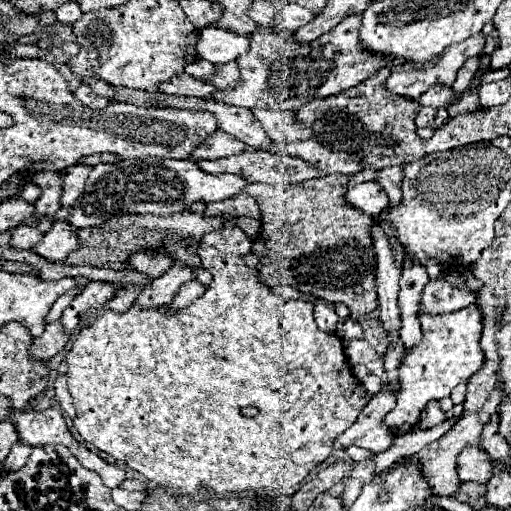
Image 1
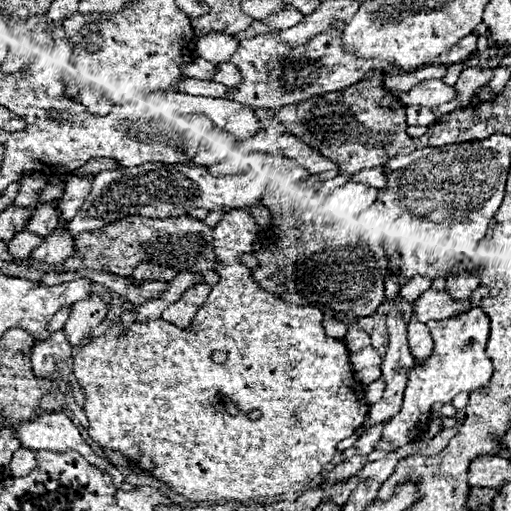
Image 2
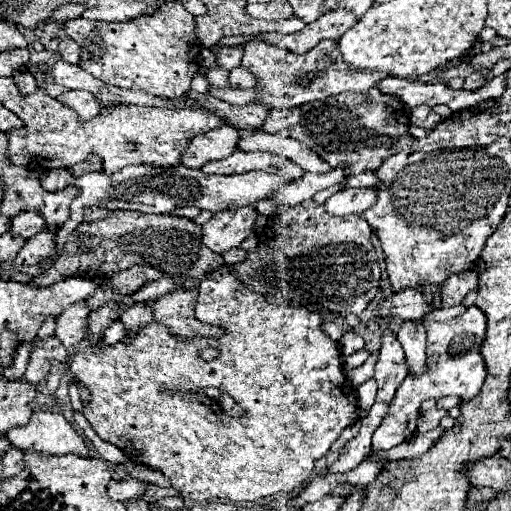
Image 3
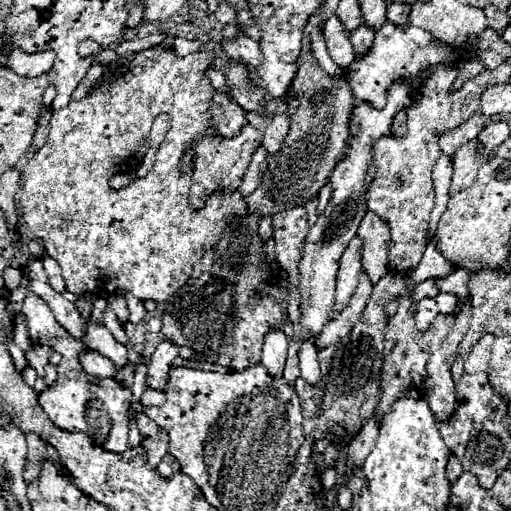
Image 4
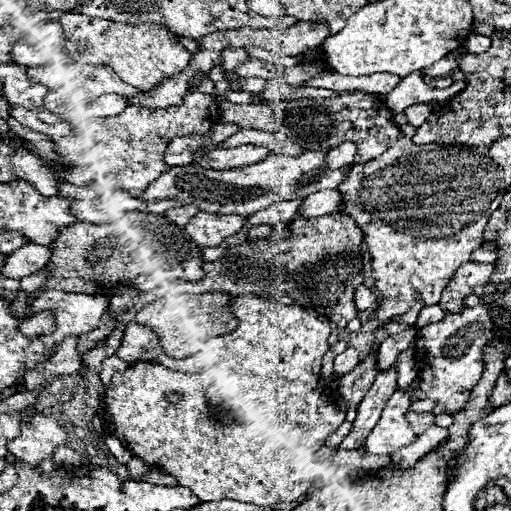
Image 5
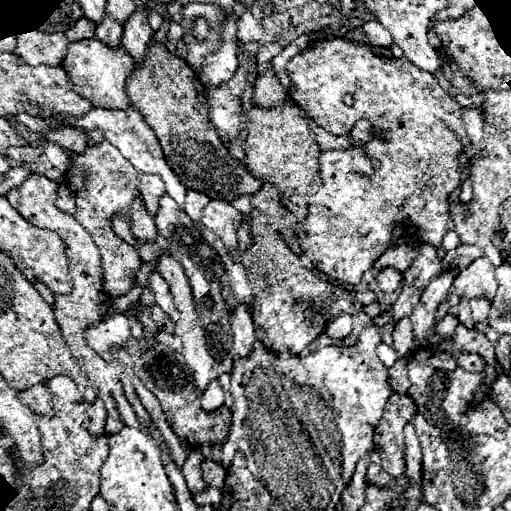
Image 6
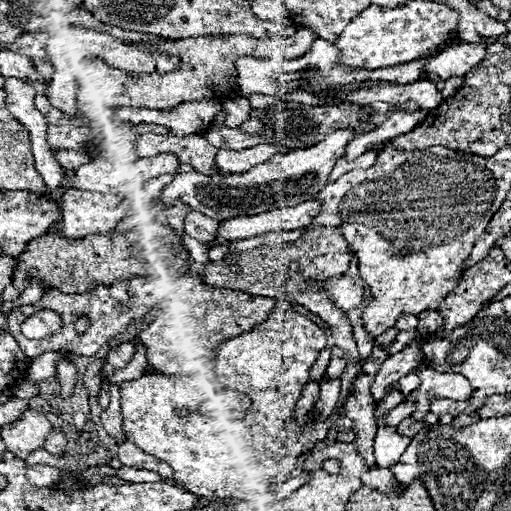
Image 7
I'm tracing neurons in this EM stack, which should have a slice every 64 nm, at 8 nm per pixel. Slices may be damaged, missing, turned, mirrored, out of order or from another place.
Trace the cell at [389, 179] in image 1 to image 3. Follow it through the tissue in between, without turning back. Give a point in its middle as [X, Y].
[368, 180]

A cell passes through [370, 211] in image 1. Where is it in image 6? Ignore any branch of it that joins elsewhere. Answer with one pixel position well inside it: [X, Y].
[243, 331]

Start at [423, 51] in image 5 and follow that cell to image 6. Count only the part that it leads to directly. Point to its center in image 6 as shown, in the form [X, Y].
[141, 497]

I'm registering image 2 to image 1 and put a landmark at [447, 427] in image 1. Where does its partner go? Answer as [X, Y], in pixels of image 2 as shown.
[454, 430]

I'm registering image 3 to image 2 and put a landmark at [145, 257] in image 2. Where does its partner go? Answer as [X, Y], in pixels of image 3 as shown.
[138, 254]

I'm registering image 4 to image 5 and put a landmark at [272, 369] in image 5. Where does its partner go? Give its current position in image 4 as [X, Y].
[136, 233]

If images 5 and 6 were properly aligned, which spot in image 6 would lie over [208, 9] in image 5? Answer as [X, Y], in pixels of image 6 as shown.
[37, 339]

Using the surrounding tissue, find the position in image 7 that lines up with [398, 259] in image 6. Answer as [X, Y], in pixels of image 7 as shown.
[331, 381]

